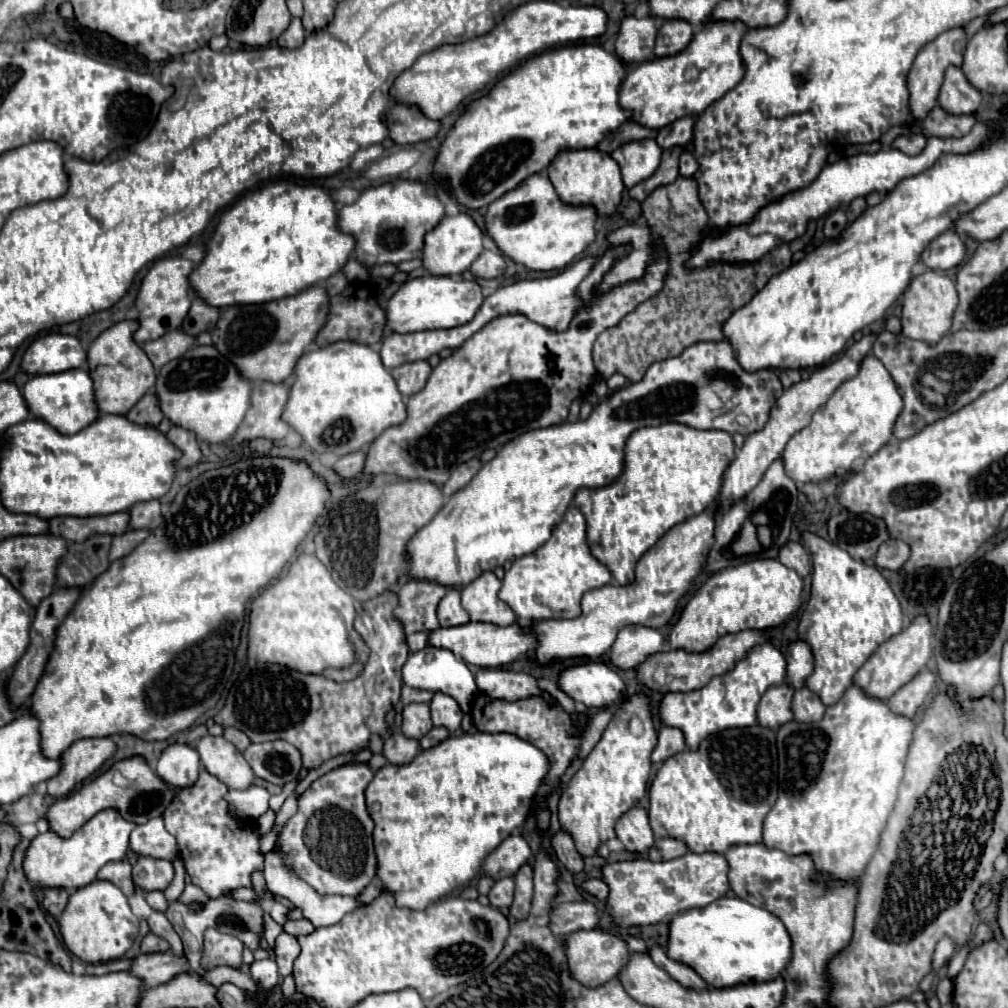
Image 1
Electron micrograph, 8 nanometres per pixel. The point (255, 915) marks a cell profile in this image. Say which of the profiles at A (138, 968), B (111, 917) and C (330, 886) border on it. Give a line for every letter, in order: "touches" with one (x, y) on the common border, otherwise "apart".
A: touches (187, 962)
B: apart
C: apart

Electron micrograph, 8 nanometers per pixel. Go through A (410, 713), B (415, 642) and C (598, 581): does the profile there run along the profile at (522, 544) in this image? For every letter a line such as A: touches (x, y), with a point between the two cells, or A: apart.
A: apart
B: apart
C: touches (549, 536)

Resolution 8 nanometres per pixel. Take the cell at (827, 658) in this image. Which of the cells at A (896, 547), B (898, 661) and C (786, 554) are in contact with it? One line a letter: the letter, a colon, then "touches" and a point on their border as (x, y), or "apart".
A: touches (876, 567)
B: touches (874, 651)
C: touches (808, 553)

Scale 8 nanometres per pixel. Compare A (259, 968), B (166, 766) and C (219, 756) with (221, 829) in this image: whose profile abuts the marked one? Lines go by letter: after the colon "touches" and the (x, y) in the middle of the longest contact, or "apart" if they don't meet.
A: apart
B: touches (192, 783)
C: touches (215, 776)

